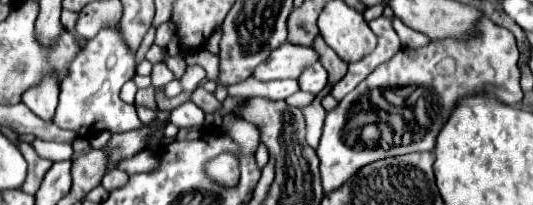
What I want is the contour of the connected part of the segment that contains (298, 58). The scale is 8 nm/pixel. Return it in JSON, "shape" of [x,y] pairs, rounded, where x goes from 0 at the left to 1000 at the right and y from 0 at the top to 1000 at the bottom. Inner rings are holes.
{"shape":[[[535,205],[523,234],[516,234],[516,254],[508,254],[508,273],[493,312],[478,332],[475,380],[490,400],[561,380],[565,332],[572,332],[572,312],[583,312],[587,293],[595,293],[595,254],[587,254],[587,234],[565,234]]]}

